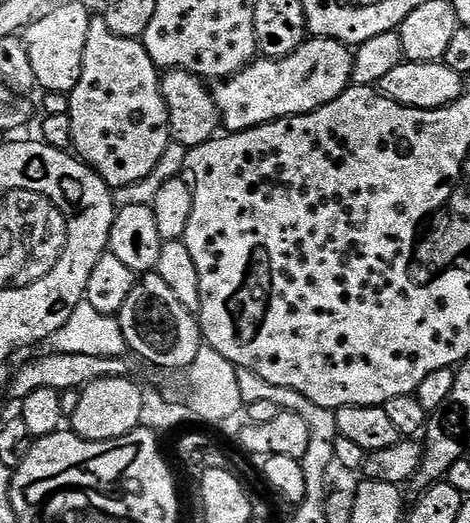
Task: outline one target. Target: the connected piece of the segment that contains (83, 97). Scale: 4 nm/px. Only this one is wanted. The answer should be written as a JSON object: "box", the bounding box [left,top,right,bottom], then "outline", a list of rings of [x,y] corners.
{"box":[68,16,172,191],"outline":[[[93,16],[90,35],[86,37],[86,51],[82,53],[82,75],[68,94],[68,117],[72,120],[70,145],[75,156],[93,169],[113,191],[138,183],[138,179],[146,179],[146,175],[158,167],[162,153],[172,141],[168,108],[160,86],[161,76],[161,70],[150,59],[143,40],[114,35],[114,31],[106,27],[103,16]]]}

